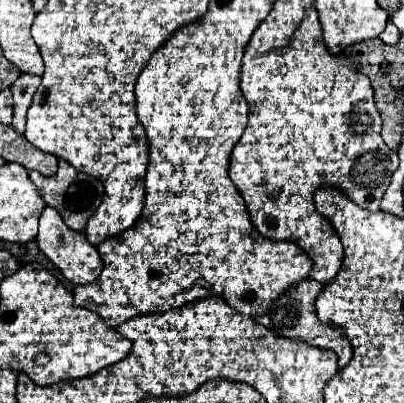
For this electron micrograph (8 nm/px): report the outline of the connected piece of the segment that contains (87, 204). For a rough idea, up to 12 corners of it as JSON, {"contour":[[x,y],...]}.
{"contour":[[58,159],[44,177],[30,171],[46,205],[84,231],[102,203],[102,181]]}

